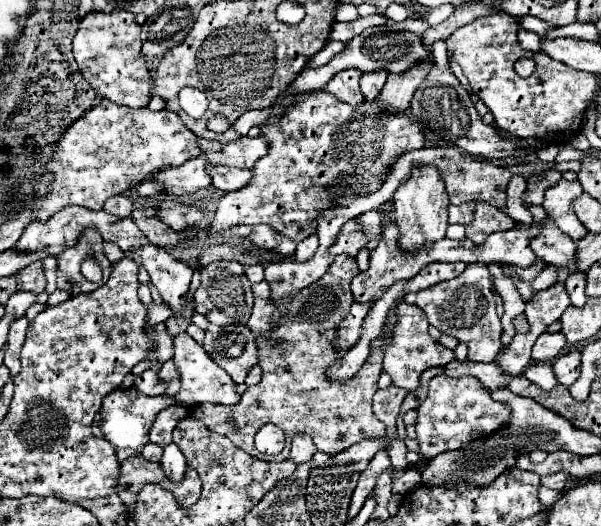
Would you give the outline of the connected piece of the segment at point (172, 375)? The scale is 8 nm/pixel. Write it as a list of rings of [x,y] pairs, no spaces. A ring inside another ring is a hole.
[[[165,361],[165,363],[163,363],[163,367],[161,367],[161,371],[159,371],[159,377],[161,377],[163,381],[167,379],[169,391],[173,391],[173,393],[179,393],[179,391],[181,391],[181,375],[179,375],[179,371],[177,371],[177,367],[175,367],[173,361]]]

